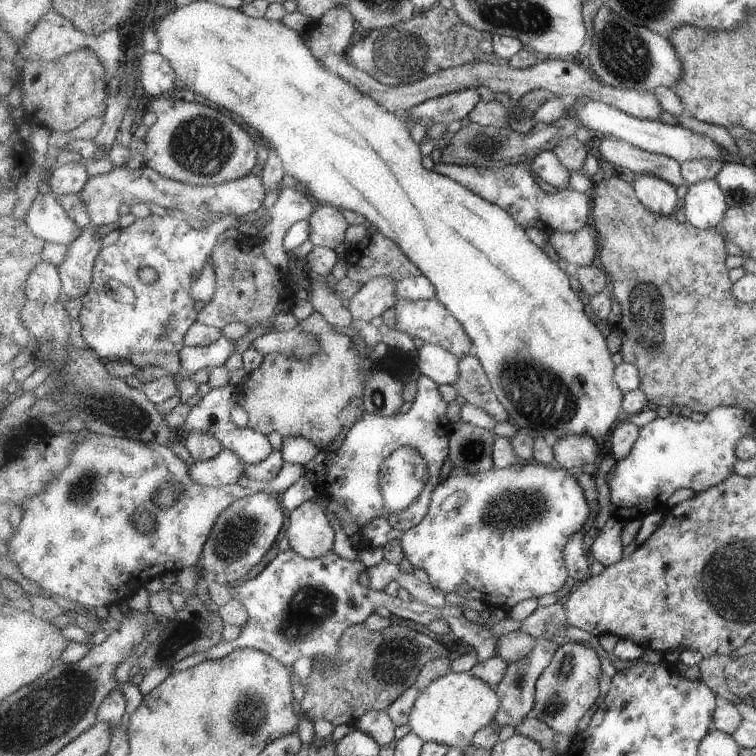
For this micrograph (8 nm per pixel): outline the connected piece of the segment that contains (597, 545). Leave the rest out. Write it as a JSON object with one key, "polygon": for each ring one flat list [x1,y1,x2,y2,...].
{"polygon":[[609,517,606,525,599,531,591,547,591,553,595,561,601,562,603,566,611,566,623,558,623,540,621,530,626,521]]}

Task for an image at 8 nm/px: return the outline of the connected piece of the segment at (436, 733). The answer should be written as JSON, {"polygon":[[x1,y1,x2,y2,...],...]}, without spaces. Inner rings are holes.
{"polygon":[[452,670,420,693,409,718,409,732,417,734,426,742,439,742,467,752,467,748,474,745,475,736,494,723,501,707,502,697,493,685,471,672,456,673]]}

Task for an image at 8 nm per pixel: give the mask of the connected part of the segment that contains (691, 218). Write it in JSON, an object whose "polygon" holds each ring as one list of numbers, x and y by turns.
{"polygon":[[716,178,688,187,683,207,686,221,703,230,717,229,730,209,725,200,725,190]]}

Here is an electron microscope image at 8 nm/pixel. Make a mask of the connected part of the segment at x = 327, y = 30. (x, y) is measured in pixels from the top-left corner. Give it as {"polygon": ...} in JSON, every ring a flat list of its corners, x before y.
{"polygon":[[333,8,331,12,326,12,323,18,309,24,304,38,311,52,323,61,323,56,331,52,347,55,348,48,353,42,353,34,355,34,355,16,347,8]]}

